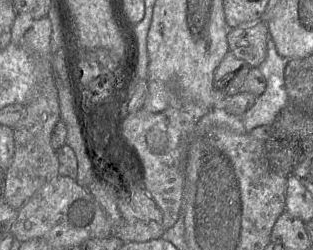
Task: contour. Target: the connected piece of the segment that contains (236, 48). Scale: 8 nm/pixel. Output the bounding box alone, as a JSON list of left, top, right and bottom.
[227,20,268,68]

